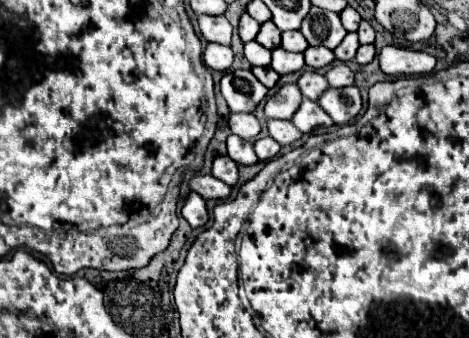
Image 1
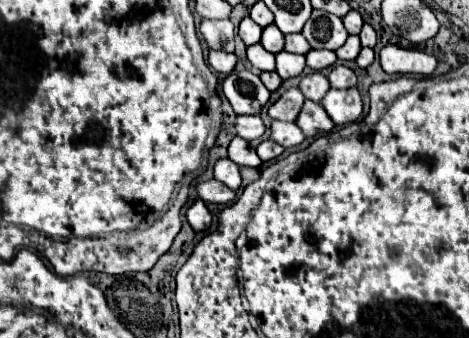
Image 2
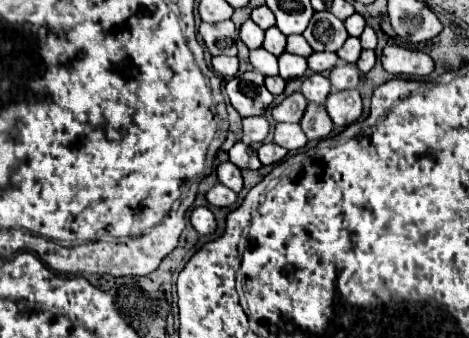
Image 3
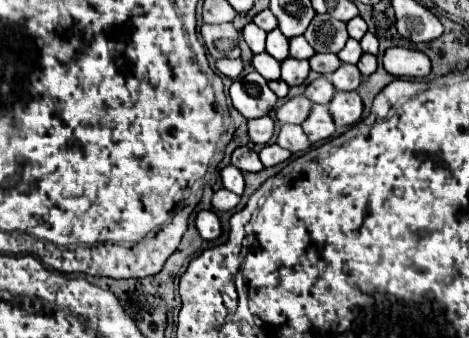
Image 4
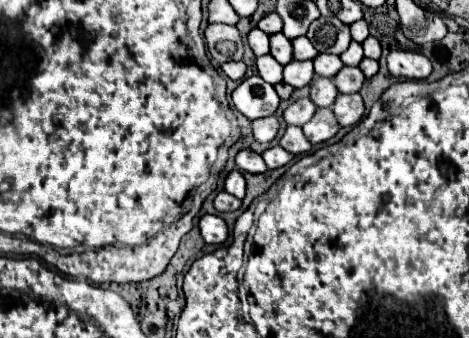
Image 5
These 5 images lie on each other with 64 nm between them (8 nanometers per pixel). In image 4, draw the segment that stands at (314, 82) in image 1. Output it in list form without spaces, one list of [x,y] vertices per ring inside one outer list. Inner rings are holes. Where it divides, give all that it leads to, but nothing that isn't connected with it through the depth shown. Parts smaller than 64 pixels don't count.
[[[320,76],[320,78],[316,78],[316,80],[306,88],[304,96],[306,96],[308,100],[312,100],[314,104],[328,104],[328,100],[332,100],[334,92],[336,92],[336,90],[334,90],[332,82],[330,82],[328,78]]]

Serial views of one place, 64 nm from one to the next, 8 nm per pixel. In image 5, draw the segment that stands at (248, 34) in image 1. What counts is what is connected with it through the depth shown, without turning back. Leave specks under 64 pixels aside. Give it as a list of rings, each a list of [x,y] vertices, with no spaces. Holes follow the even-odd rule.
[[[254,28],[254,30],[248,34],[248,44],[250,44],[250,48],[254,50],[256,56],[270,54],[270,38],[268,38],[268,34],[260,32],[258,28]]]

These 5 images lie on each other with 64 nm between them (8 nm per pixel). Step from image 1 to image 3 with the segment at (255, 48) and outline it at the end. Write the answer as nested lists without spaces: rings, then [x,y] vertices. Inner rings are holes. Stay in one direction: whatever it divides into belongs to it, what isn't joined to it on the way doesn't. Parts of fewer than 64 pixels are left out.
[[[264,48],[250,50],[250,62],[264,76],[278,76],[278,58],[266,52]]]

